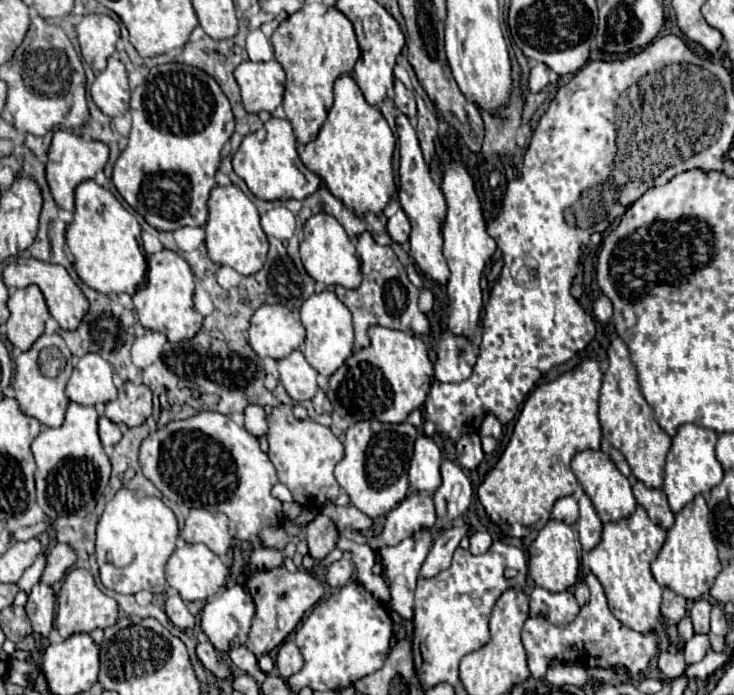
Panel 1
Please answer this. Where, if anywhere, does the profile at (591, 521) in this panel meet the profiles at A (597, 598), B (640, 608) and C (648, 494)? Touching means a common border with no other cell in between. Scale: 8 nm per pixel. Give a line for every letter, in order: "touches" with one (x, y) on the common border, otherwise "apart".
A: apart
B: touches (595, 543)
C: apart

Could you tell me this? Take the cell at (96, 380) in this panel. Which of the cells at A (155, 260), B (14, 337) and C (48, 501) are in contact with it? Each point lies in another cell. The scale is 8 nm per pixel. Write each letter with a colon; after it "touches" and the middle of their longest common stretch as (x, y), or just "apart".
A: apart
B: apart
C: touches (83, 405)

